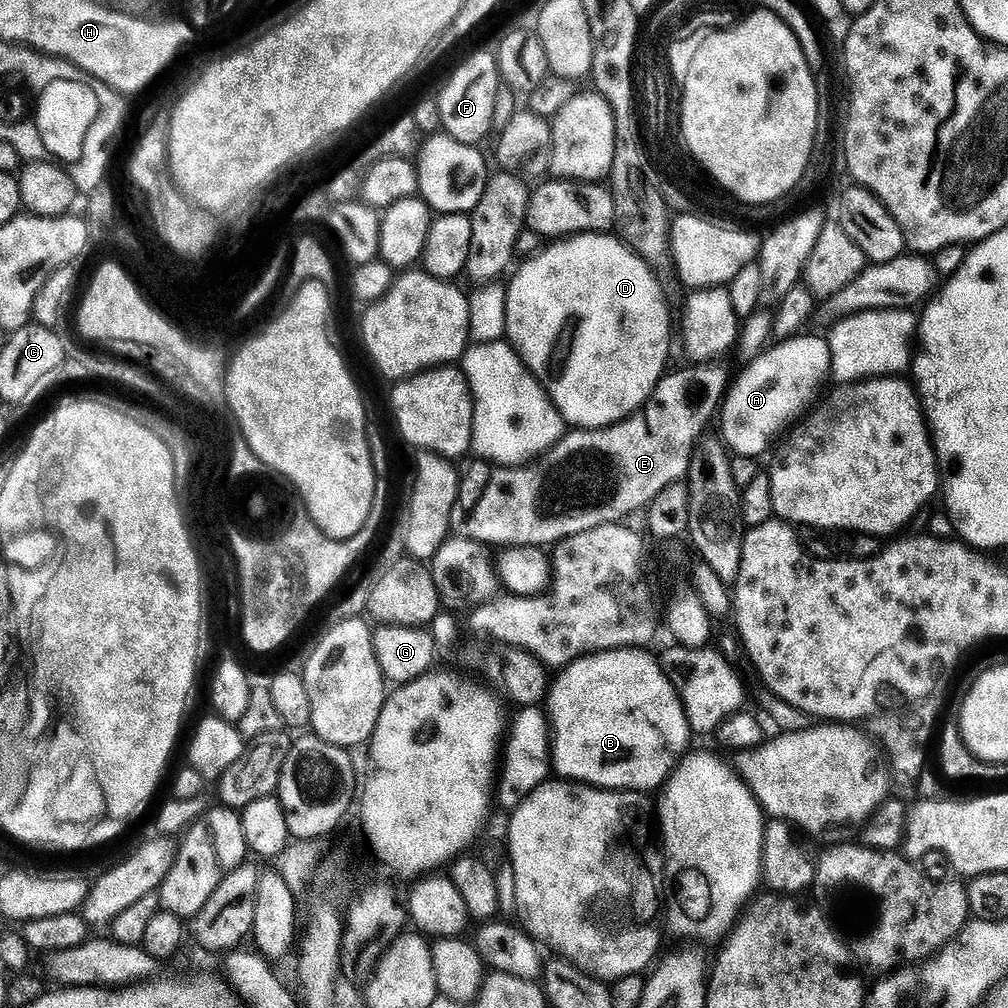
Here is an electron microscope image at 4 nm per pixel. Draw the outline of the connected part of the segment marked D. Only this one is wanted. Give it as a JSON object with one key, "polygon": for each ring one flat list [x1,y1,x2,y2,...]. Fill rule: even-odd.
{"polygon":[[581,234,571,238,561,239,559,242,552,242,547,245,545,252,537,254,533,260,528,260,520,269,515,269,516,277,506,284,507,300,505,302,505,326,507,343,516,349,528,371,537,378,544,376,556,376,552,381,547,381,546,391,552,399,552,405,560,411,569,425,577,429,584,429,584,420,592,416,592,429,605,428,608,425,616,424,627,419,633,413,639,413,647,401,651,398,662,376,665,375,668,367,668,351,672,348,672,316,668,313,668,304,664,301,664,292,656,281,656,276,648,261,637,256,623,240,612,234],[580,404,596,404,592,412,584,412]]}

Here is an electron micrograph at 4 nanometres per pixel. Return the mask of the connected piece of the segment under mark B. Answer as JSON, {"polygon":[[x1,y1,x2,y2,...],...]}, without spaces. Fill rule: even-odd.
{"polygon":[[616,648,613,652,593,652,590,656,584,656,581,660,574,661,567,668,555,677,550,691,546,697,546,716,550,721,550,760,554,765,554,772,557,777,568,782,579,782,593,788,605,790,631,790,634,793,647,793,647,788,659,789,672,775,672,769,676,767,678,761,689,751,688,736,690,729,688,719,684,713,684,707,680,705,680,700,676,696,672,684,666,678,666,674,661,671,657,657,651,656,651,651,642,648]]}

